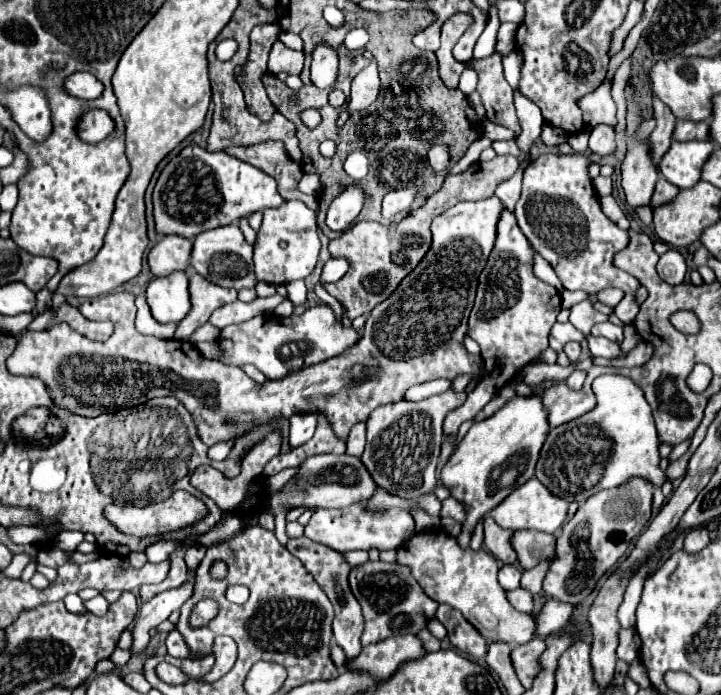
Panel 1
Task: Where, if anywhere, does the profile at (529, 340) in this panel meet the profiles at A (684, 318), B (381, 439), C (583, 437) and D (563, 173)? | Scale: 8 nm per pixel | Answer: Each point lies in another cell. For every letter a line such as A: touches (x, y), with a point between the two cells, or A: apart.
A: apart
B: touches (449, 413)
C: apart
D: touches (521, 230)

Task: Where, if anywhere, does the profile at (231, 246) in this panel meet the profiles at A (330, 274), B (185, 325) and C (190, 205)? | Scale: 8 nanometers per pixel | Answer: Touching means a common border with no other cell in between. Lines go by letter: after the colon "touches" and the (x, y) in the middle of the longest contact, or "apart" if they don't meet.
A: apart
B: touches (212, 282)
C: touches (214, 227)

